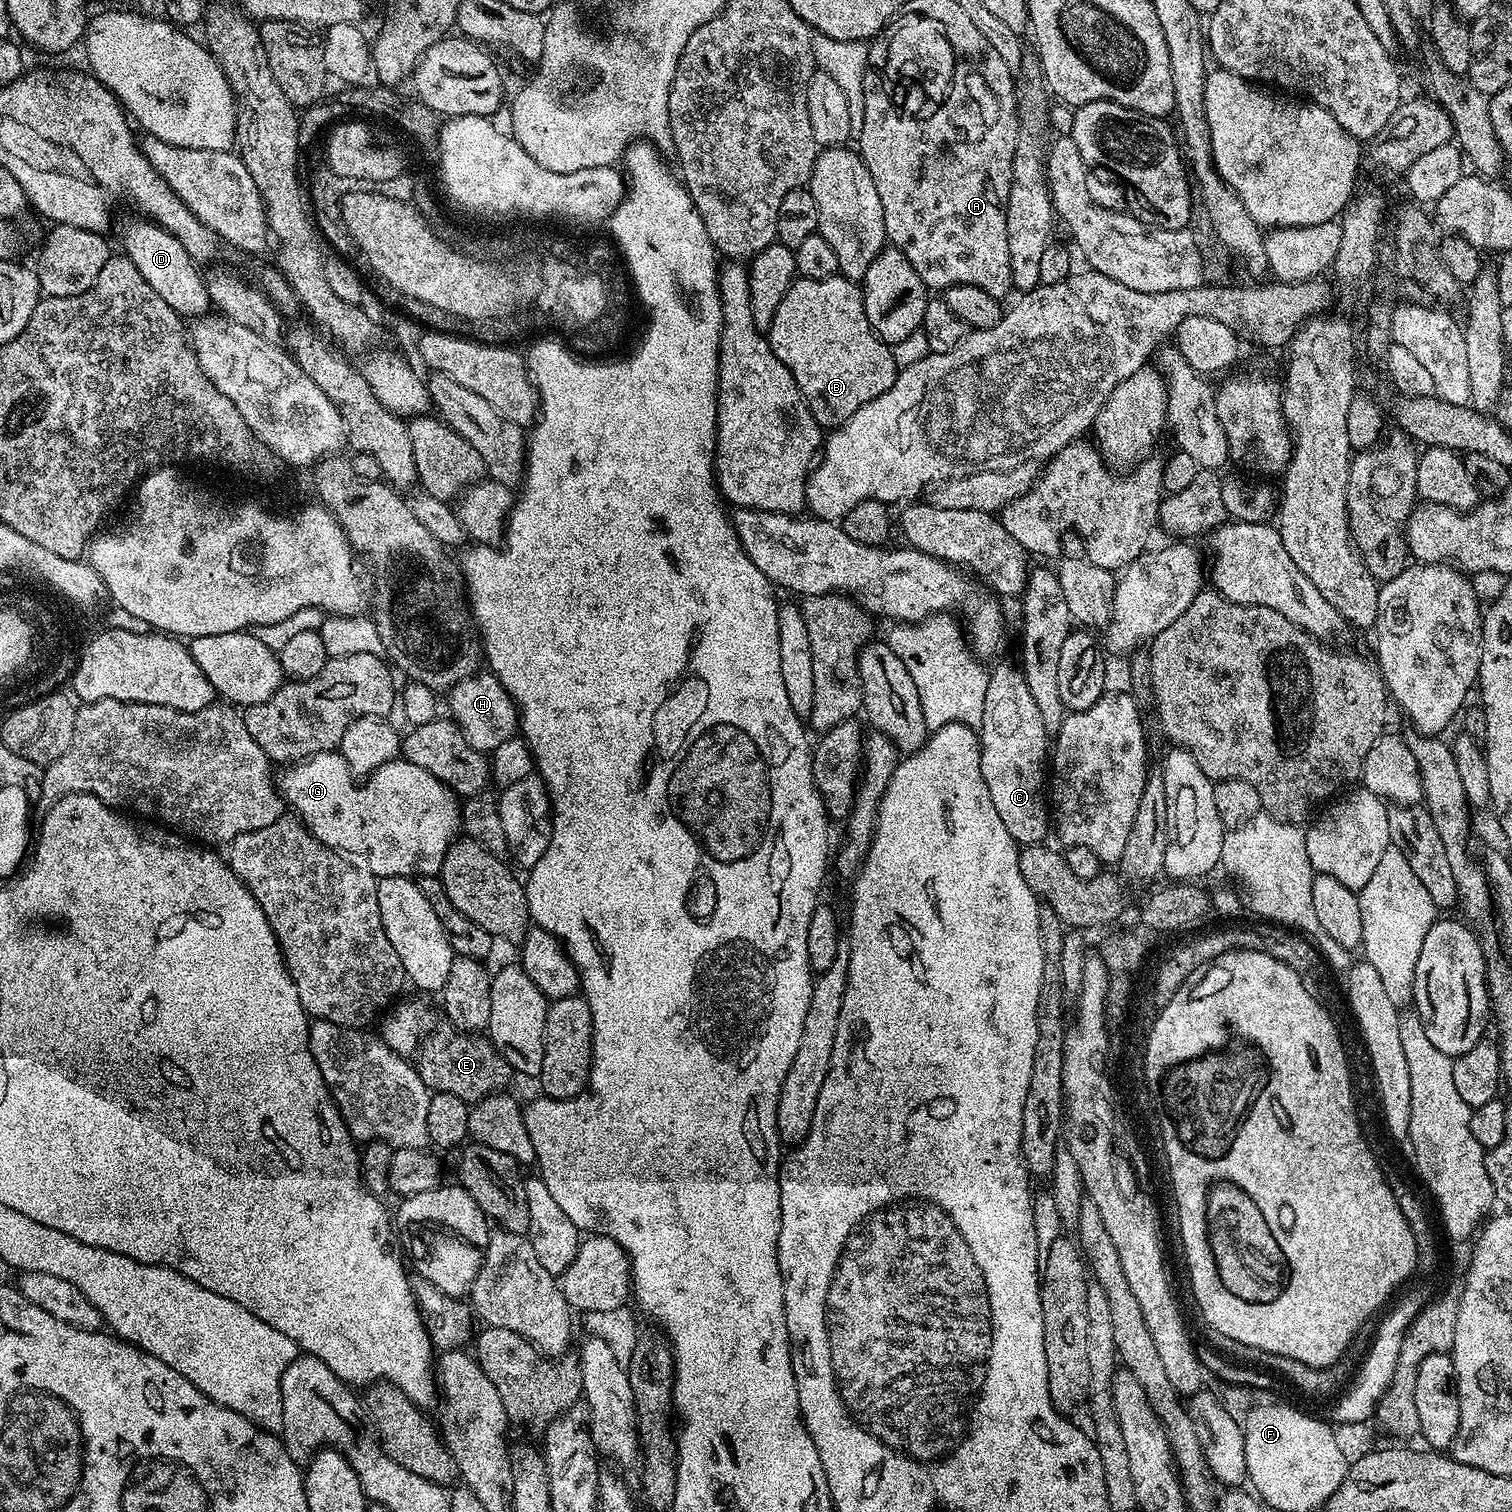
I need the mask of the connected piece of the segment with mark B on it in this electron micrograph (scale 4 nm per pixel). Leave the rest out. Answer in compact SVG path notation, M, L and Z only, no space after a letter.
M839 274L821 280L797 278L792 281L786 298L774 314L774 322L766 330L768 345L774 350L778 362L794 374L794 382L800 387L800 394L808 403L812 416L821 429L831 430L845 424L866 402L886 394L896 381L897 367L889 345L870 326L864 309L864 293L861 285Z

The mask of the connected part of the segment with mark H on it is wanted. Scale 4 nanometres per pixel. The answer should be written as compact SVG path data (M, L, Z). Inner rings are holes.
M484 670L456 684L447 693L451 719L462 730L466 742L474 750L491 754L502 742L518 732L518 706L512 695L504 689L502 682L491 672Z

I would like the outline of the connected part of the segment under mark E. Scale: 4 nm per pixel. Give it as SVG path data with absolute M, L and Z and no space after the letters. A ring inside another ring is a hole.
M451 1026L443 1027L423 1037L422 1047L414 1060L414 1067L429 1092L454 1094L454 1098L462 1098L471 1106L509 1087L507 1084L514 1079L512 1067L502 1054L498 1054L487 1035L465 1034Z

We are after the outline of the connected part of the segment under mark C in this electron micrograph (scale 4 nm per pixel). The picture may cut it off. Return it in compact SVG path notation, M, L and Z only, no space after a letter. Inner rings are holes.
M997 661L995 667L991 667L987 680L987 688L985 695L985 705L983 706L982 720L978 729L980 738L980 769L982 770L983 781L986 782L987 790L990 793L991 802L994 803L994 810L998 813L998 818L1002 819L1002 824L1009 831L1010 836L1014 838L1017 845L1026 846L1032 844L1041 844L1047 841L1046 836L1051 831L1050 808L1048 805L1048 755L1050 752L1050 733L1039 713L1038 706L1035 705L1034 698L1031 697L1030 688L1026 685L1023 669L1018 667L1013 661L1002 662Z

